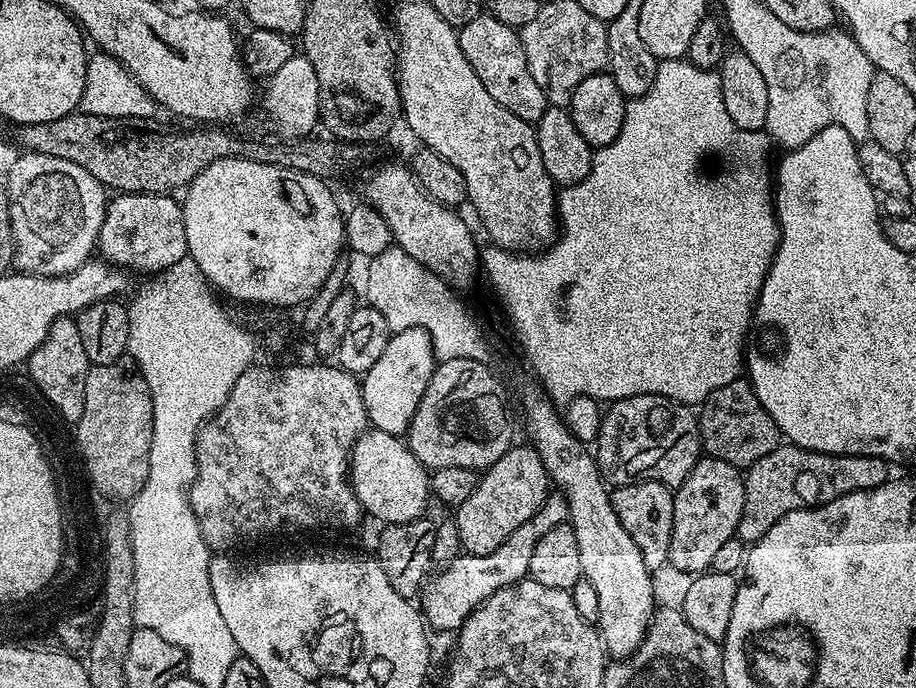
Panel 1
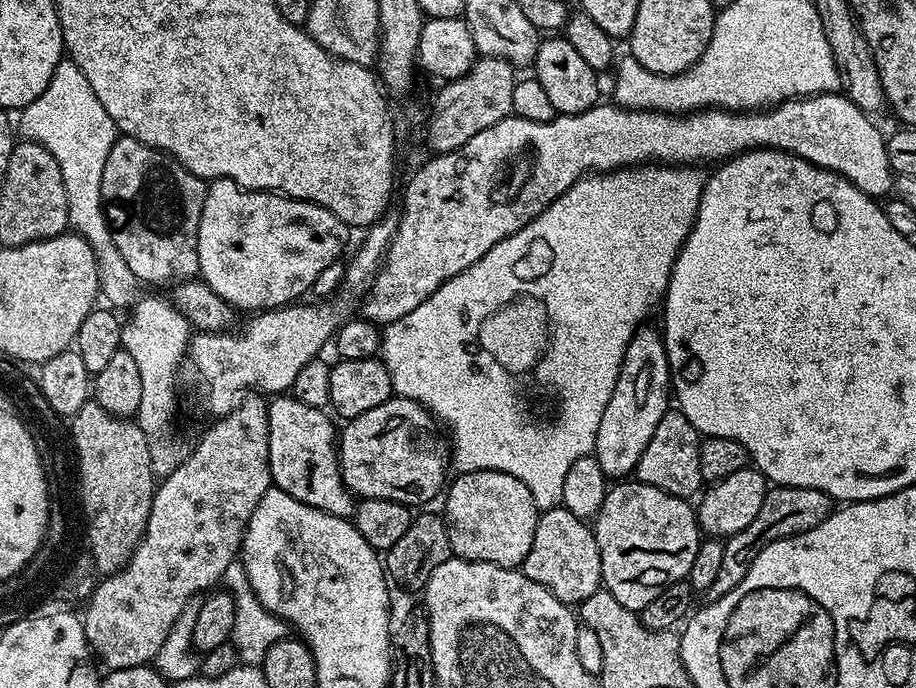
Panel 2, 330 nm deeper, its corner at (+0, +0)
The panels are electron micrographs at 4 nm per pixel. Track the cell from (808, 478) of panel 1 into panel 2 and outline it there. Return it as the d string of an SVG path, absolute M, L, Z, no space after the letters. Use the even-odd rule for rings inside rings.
M779 486L769 487L768 493L764 495L762 510L746 526L746 530L738 530L738 534L727 537L724 540L724 553L722 554L722 566L718 569L718 575L714 582L710 582L706 596L709 601L722 598L746 578L746 570L758 558L758 554L770 542L781 540L784 536L797 536L800 532L810 530L818 526L828 513L833 511L834 501L831 496L825 494L822 490L810 490L809 488L782 488Z

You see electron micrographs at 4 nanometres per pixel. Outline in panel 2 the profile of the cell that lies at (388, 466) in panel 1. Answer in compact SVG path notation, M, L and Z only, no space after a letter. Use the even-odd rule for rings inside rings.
M290 394L277 395L268 406L270 474L273 485L298 498L298 502L306 502L306 506L314 506L331 516L348 518L354 512L354 497L340 477L340 457L336 445L338 428L337 425L332 425L331 419L333 417L325 409L306 406L306 402L298 402Z

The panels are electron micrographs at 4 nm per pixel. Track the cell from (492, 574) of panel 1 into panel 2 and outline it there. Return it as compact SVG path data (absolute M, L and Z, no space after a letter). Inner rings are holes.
M648 327L637 328L630 338L618 370L618 382L614 382L614 394L610 394L610 402L602 410L602 422L598 422L594 455L608 478L628 478L635 473L646 442L654 438L654 429L670 410L670 373L664 337L659 327Z

